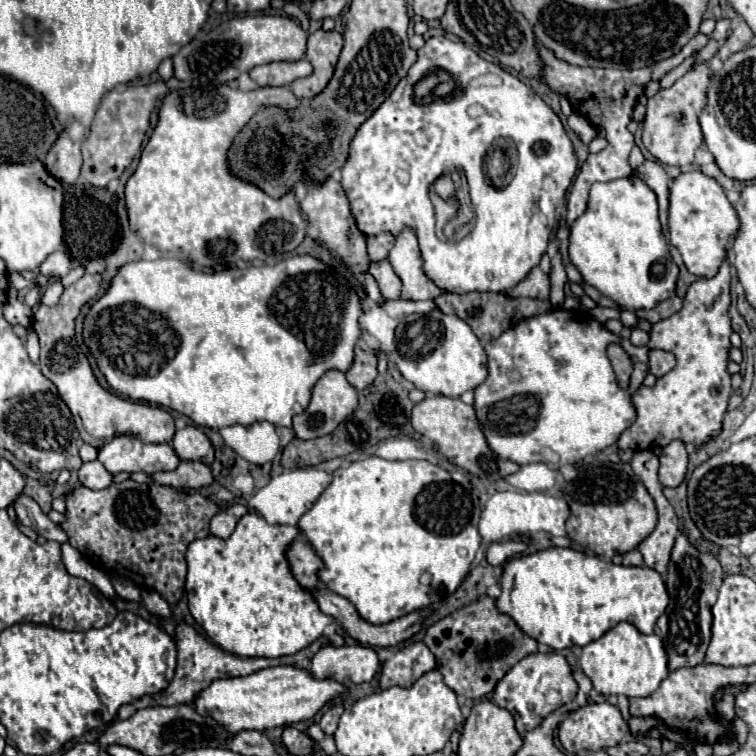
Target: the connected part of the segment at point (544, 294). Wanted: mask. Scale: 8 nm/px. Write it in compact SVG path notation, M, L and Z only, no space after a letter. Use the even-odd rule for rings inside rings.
M545 252L541 258L540 264L536 268L532 268L532 272L516 286L512 288L508 294L510 296L532 296L532 298L549 298L550 282L549 272L551 261Z

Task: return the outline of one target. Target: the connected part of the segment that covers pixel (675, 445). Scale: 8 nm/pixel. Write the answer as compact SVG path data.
M674 440L666 448L662 448L658 478L664 486L670 486L670 488L680 486L684 482L686 470L688 470L688 454L682 442Z

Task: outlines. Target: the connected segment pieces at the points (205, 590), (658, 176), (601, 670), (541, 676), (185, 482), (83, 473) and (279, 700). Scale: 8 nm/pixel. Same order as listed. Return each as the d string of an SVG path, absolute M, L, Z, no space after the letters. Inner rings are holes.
M248 512L228 540L208 536L188 546L188 608L214 644L242 658L278 658L306 648L322 636L328 624L334 624L334 618L320 612L314 596L288 572L284 548L296 536L300 536L298 526L268 524L260 514Z
M646 160L640 168L634 170L638 178L642 178L658 196L658 206L660 206L660 224L662 224L662 234L668 238L668 188L670 188L670 178L664 170L662 164Z
M628 622L616 624L602 638L586 644L578 658L578 664L582 672L592 680L594 690L602 696L624 694L628 698L644 698L650 696L658 688L658 684L668 676L668 658L660 636L646 636Z
M554 652L548 654L530 654L524 660L520 660L496 686L494 690L494 702L500 708L506 708L514 720L516 720L516 730L520 732L520 736L524 736L526 732L530 732L532 728L536 728L548 714L552 714L556 708L572 702L574 694L576 694L578 686L572 678L572 668L568 666L566 658ZM558 692L558 698L550 700L550 694Z
M180 462L174 472L156 472L152 474L152 480L164 486L174 488L202 488L210 486L214 482L212 470L206 464L200 462Z
M92 460L92 462L82 464L82 468L78 470L78 478L86 488L104 490L104 488L108 488L112 484L114 476L98 460Z
M276 666L276 668L266 668L260 672L254 672L250 676L242 678L226 678L226 680L216 680L212 682L204 692L198 694L194 700L196 712L204 716L212 716L216 722L224 724L230 732L242 732L242 730L268 730L276 726L292 726L296 722L306 722L312 720L330 700L340 698L348 692L348 688L340 682L336 682L332 676L328 678L314 678L308 670L296 668L296 666Z

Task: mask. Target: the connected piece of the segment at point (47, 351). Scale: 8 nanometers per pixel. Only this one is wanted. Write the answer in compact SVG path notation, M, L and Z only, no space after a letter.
M86 274L76 284L72 284L70 288L64 290L64 294L56 306L42 304L40 310L34 314L32 328L38 332L40 348L42 348L40 370L48 380L52 380L56 384L58 394L68 404L82 440L92 444L94 448L100 448L100 446L112 442L120 434L136 436L142 442L152 442L152 444L172 442L172 436L176 432L172 414L166 412L164 408L142 404L142 402L132 402L132 400L126 400L122 396L116 396L116 394L104 390L100 386L100 382L96 380L86 354L76 344L76 332L74 332L76 318L86 302L98 298L100 286L102 286L100 274Z

